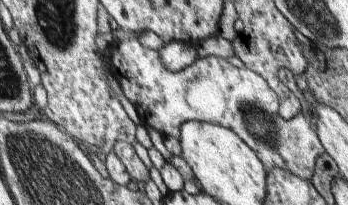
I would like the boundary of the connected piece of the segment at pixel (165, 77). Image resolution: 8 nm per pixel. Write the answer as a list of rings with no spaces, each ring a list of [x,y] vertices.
[[[110,36],[108,44],[110,47],[107,52],[108,63],[115,73],[115,79],[124,95],[136,108],[138,115],[144,121],[144,125],[150,125],[164,137],[172,135],[172,137],[178,139],[181,136],[181,125],[188,120],[225,126],[234,130],[234,133],[237,133],[238,137],[241,137],[242,141],[245,141],[246,145],[249,145],[250,149],[257,153],[266,169],[280,168],[308,181],[313,178],[318,156],[326,151],[317,134],[312,105],[308,102],[308,99],[302,99],[304,109],[301,109],[292,119],[286,120],[278,114],[280,101],[274,90],[268,86],[266,80],[248,68],[238,68],[232,65],[226,58],[218,56],[198,58],[186,69],[171,72],[162,65],[159,50],[154,51],[144,47],[139,39],[126,39],[124,41],[118,37]]]

